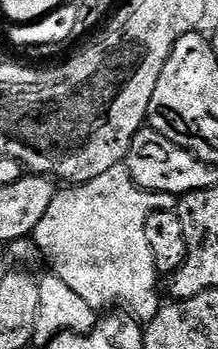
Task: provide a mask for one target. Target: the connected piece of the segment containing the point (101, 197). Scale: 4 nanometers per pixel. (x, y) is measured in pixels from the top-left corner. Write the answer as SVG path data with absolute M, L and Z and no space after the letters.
M121 165L102 173L102 177L94 177L94 181L57 190L54 201L50 201L50 209L46 209L42 221L38 221L34 242L42 259L52 266L49 267L51 274L70 285L97 313L123 309L137 320L147 321L159 313L162 298L156 288L158 272L154 253L150 253L150 244L146 241L146 217L155 211L174 211L177 207L177 196L142 189L130 177L127 166Z

